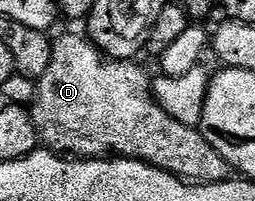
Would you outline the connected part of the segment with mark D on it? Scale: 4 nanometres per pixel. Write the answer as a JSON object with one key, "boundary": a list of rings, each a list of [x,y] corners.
{"boundary":[[[67,33],[53,45],[51,62],[42,77],[38,78],[39,94],[35,97],[33,112],[35,125],[46,148],[76,159],[94,159],[108,155],[133,157],[148,161],[175,177],[191,183],[225,181],[232,176],[231,165],[221,156],[196,126],[186,125],[166,113],[150,92],[143,90],[143,69],[134,60],[119,61],[98,49],[86,36]]]}

